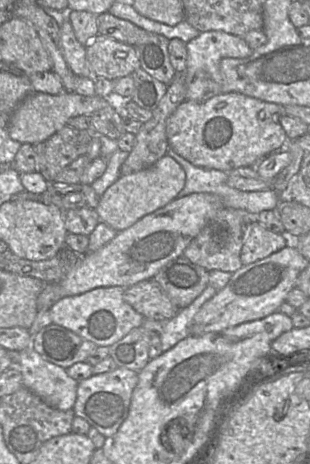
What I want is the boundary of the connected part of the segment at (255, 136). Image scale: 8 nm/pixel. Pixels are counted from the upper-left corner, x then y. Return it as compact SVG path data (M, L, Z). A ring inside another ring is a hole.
M231 92L212 96L204 101L186 100L170 115L166 135L170 149L197 167L230 172L240 167L256 167L266 156L283 150L290 141L281 125L285 106L265 102L244 94Z

